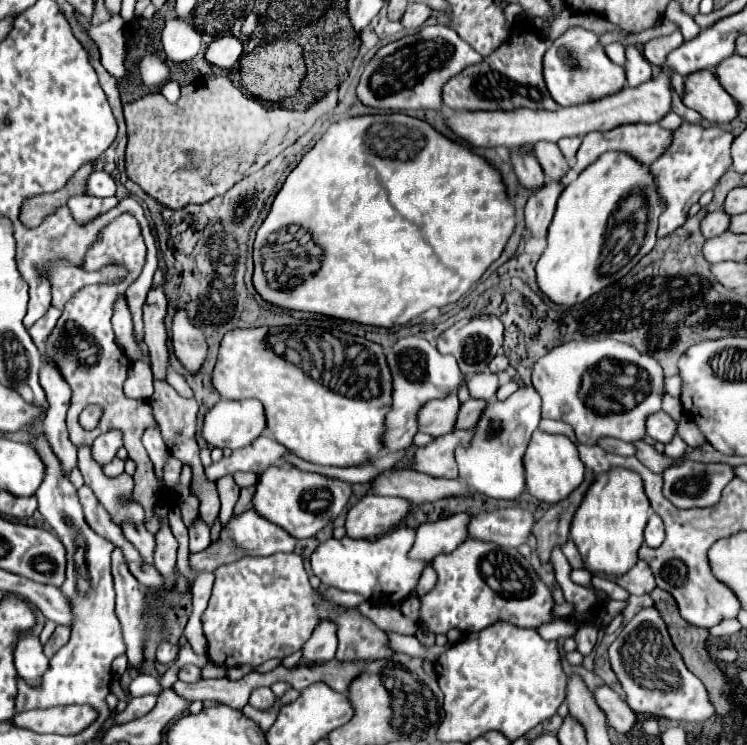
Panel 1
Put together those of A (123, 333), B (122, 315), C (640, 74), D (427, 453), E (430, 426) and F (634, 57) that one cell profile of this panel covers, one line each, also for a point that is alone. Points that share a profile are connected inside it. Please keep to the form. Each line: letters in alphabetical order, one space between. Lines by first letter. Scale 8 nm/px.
A B
C F
D
E

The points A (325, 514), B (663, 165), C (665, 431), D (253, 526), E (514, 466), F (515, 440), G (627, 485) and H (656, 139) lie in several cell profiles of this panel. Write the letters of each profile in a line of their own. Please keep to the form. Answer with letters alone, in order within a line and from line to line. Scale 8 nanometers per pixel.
A
B
C
D
E F
G
H

